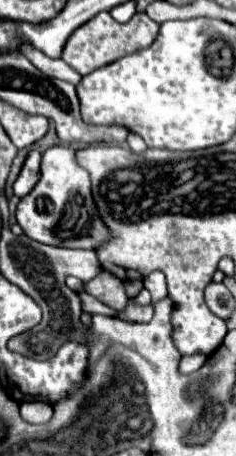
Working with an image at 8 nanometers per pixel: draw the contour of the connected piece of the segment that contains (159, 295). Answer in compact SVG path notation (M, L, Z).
M156 270L145 277L143 283L145 283L144 288L152 294L151 303L153 303L154 309L155 302L165 298L168 294L165 275L161 271Z

